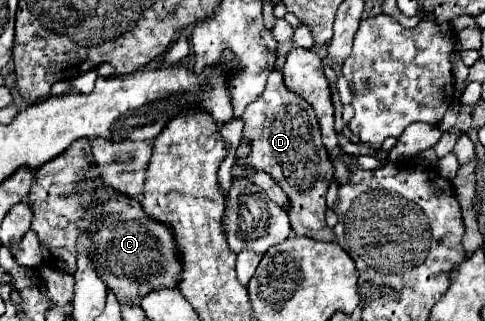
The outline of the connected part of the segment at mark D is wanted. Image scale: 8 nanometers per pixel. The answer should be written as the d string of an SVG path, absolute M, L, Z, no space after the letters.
M281 71L269 73L265 91L247 105L243 113L243 141L249 141L249 155L247 165L269 173L275 183L285 191L289 199L289 221L291 229L297 235L307 235L313 239L333 241L337 243L335 233L325 223L325 193L333 181L333 163L327 155L325 145L321 143L321 129L313 109L307 107L309 103L285 89Z

